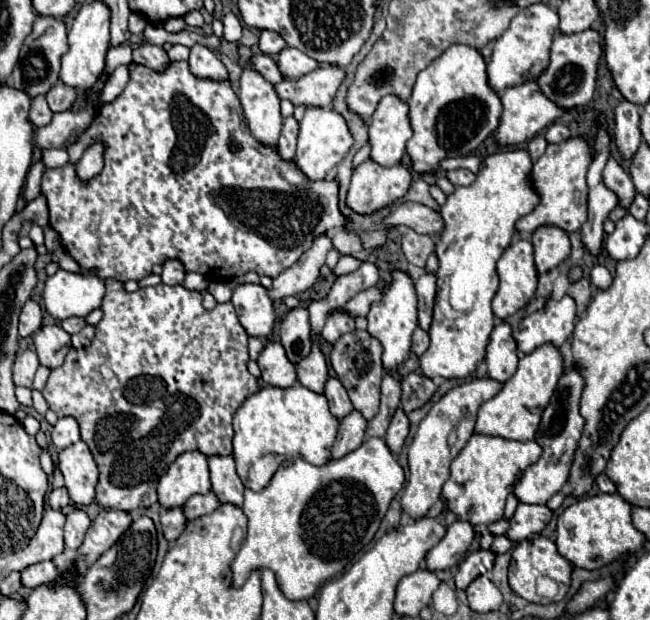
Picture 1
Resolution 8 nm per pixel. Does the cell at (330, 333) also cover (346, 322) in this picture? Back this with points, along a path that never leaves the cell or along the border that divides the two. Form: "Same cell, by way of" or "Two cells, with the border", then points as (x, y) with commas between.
Same cell, by way of (332, 319)

